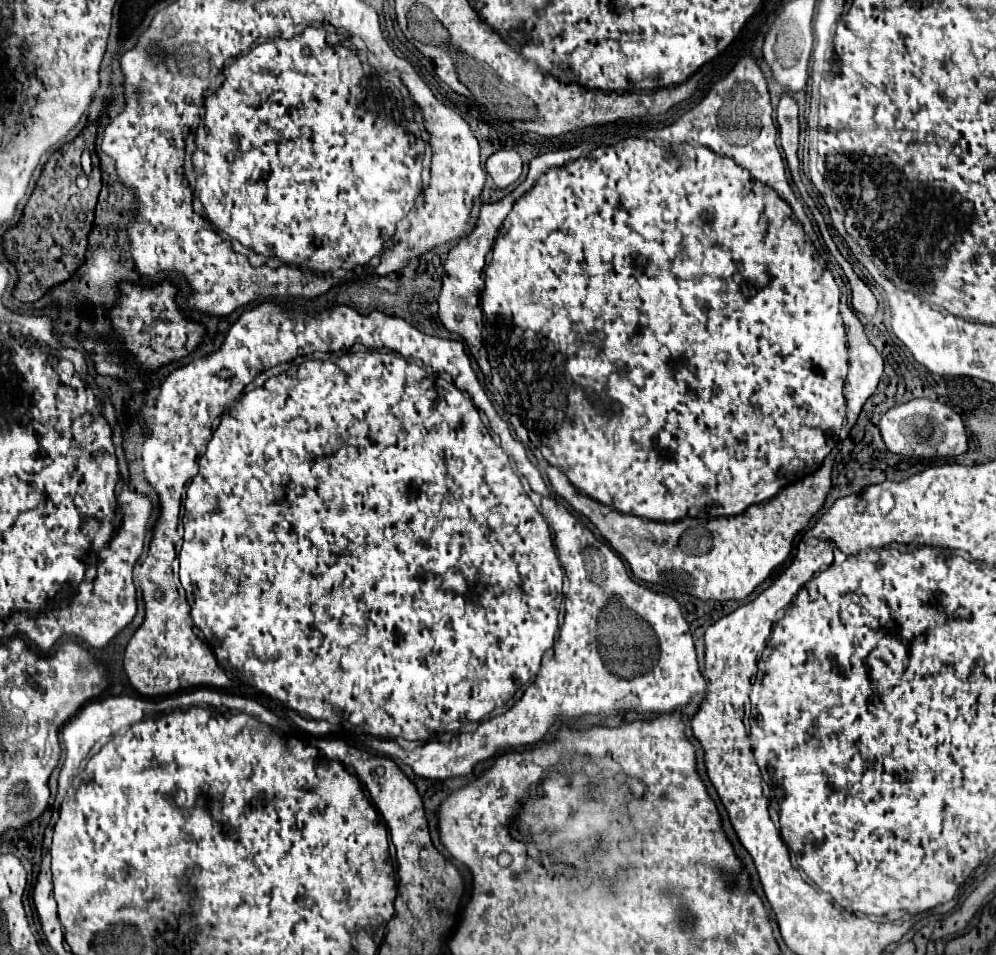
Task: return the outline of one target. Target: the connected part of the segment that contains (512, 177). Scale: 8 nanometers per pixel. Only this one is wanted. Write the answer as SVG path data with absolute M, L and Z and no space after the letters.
M501 149L489 156L487 160L487 172L493 178L497 188L507 188L511 186L519 176L521 176L521 156L514 149Z

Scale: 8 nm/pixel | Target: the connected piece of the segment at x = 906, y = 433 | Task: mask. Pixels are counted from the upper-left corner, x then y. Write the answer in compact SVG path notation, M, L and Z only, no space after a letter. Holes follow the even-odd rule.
M913 398L907 404L893 406L891 410L887 410L879 422L879 430L885 446L895 454L933 458L957 456L967 450L967 432L961 416L949 406L927 398ZM925 410L931 410L931 414L927 414Z

